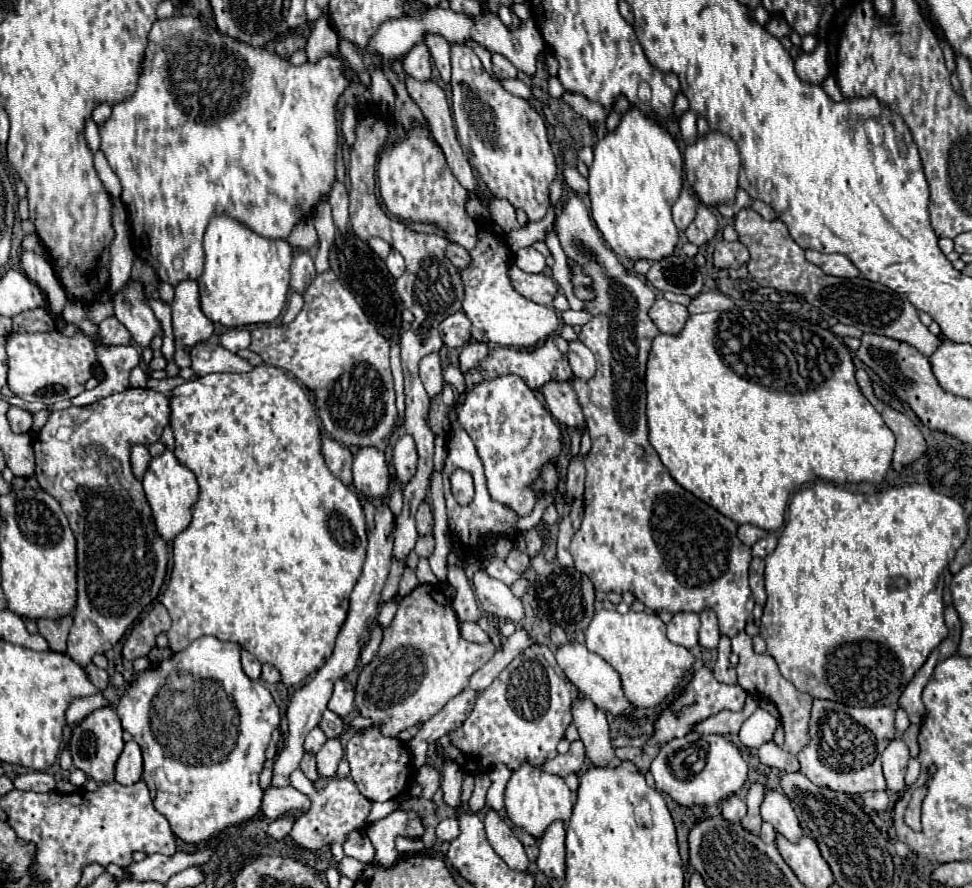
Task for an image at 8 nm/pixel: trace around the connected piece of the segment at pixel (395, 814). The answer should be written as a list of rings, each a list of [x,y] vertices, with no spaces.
[[[402,795],[396,799],[396,809],[380,819],[374,821],[366,827],[366,833],[372,841],[372,845],[376,847],[376,857],[374,863],[376,865],[392,865],[398,859],[398,851],[394,847],[396,837],[406,837],[406,839],[418,839],[424,835],[424,825],[422,819],[416,811],[408,811],[402,807],[402,803],[406,803],[410,799],[410,795]]]

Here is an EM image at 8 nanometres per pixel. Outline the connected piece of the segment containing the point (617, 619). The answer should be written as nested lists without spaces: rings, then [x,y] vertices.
[[[598,611],[586,629],[586,647],[610,663],[622,679],[622,691],[634,707],[658,705],[692,669],[694,657],[688,649],[674,645],[666,637],[666,625],[660,617],[648,613]]]

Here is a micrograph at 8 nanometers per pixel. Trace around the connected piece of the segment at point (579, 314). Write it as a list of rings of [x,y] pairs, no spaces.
[[[568,309],[568,311],[562,313],[562,321],[566,325],[584,325],[584,323],[588,323],[588,319],[590,319],[590,315],[584,313],[584,311],[572,311],[572,309]]]

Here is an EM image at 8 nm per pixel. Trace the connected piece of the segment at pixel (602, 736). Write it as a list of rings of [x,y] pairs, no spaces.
[[[580,697],[580,701],[572,709],[572,715],[590,763],[594,767],[608,767],[614,759],[614,745],[610,741],[606,713],[598,709],[592,701]]]

